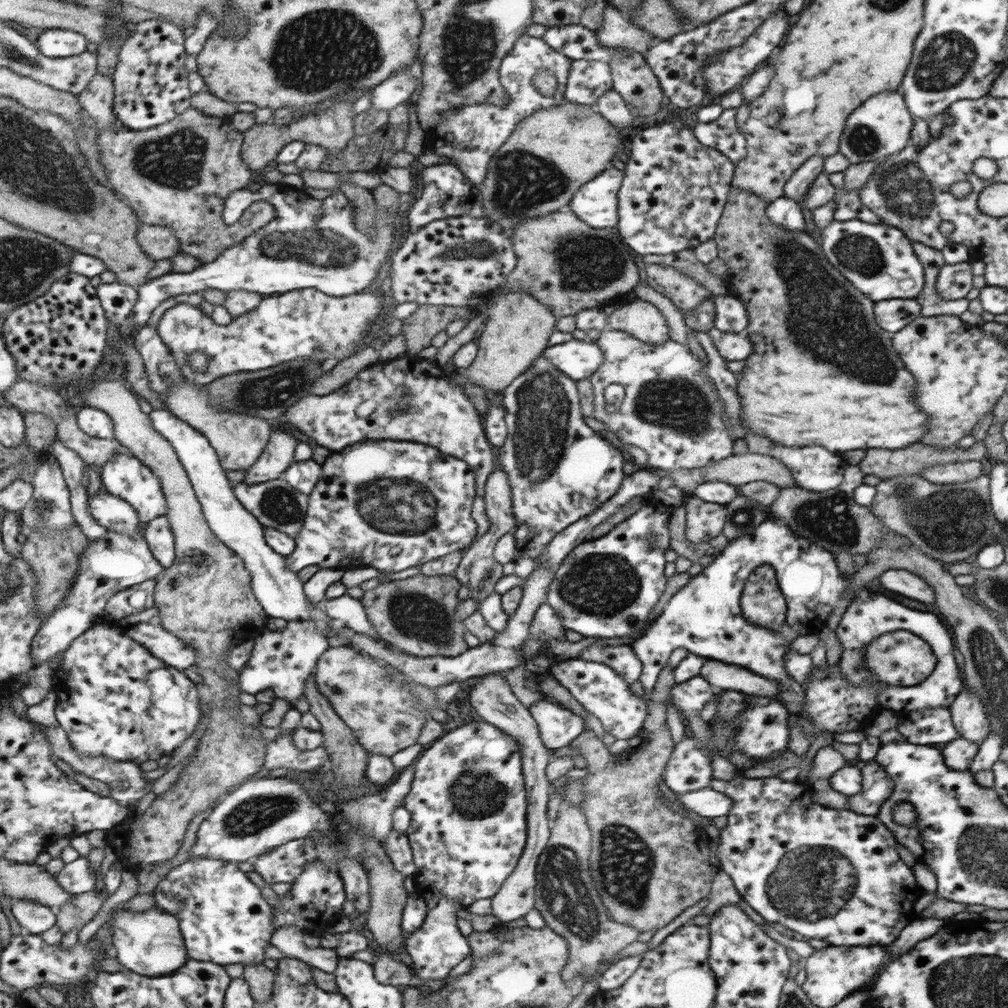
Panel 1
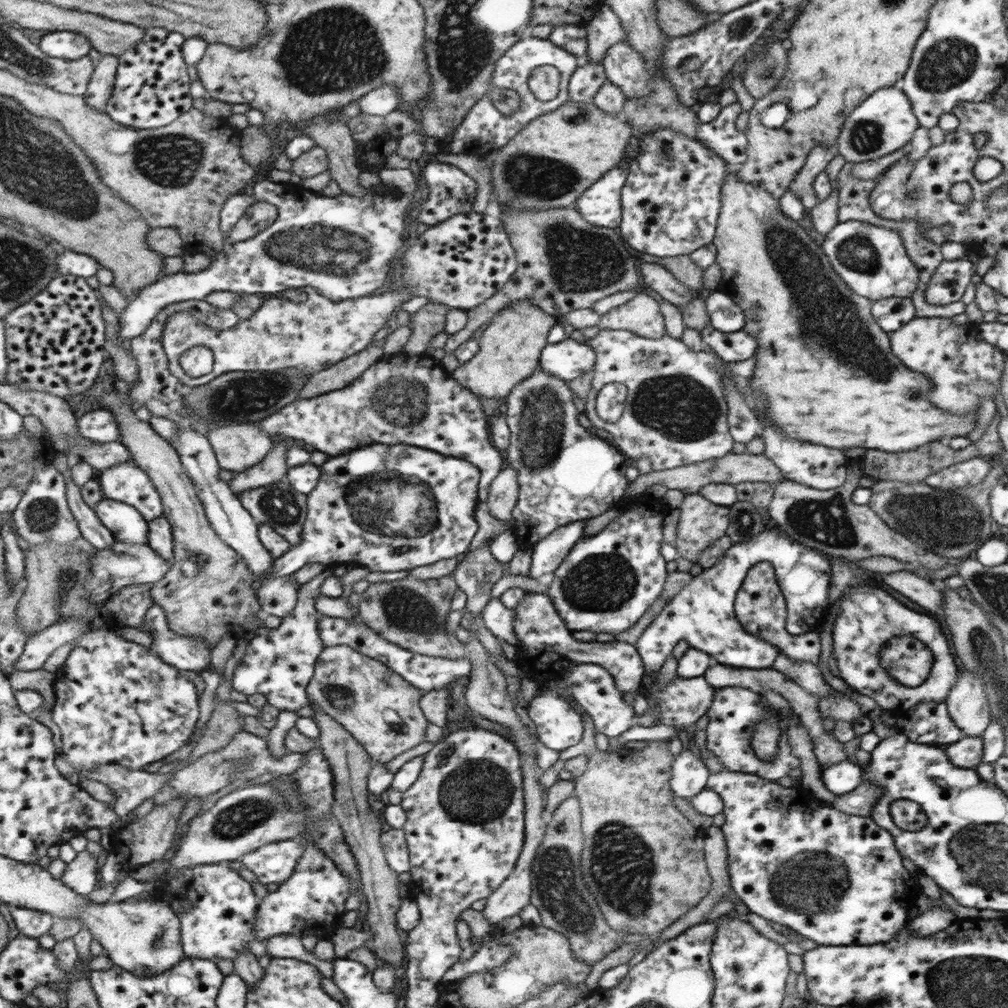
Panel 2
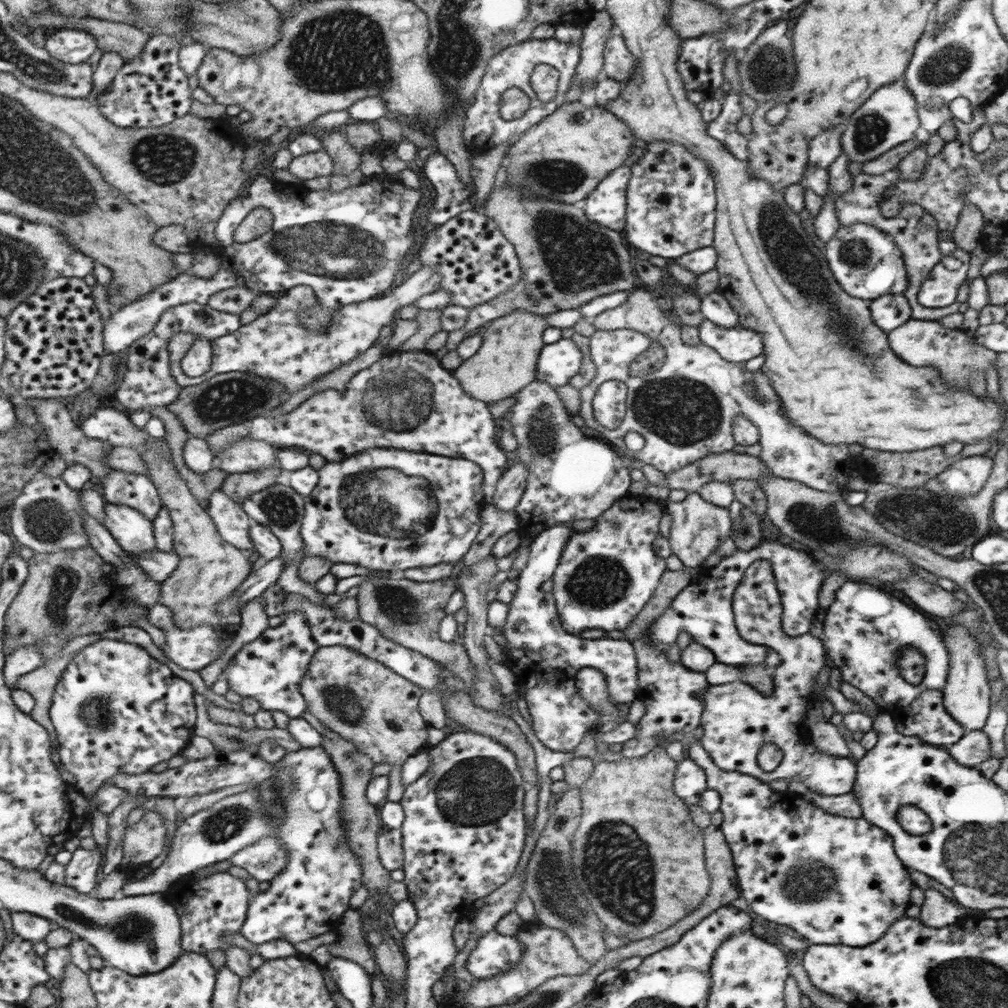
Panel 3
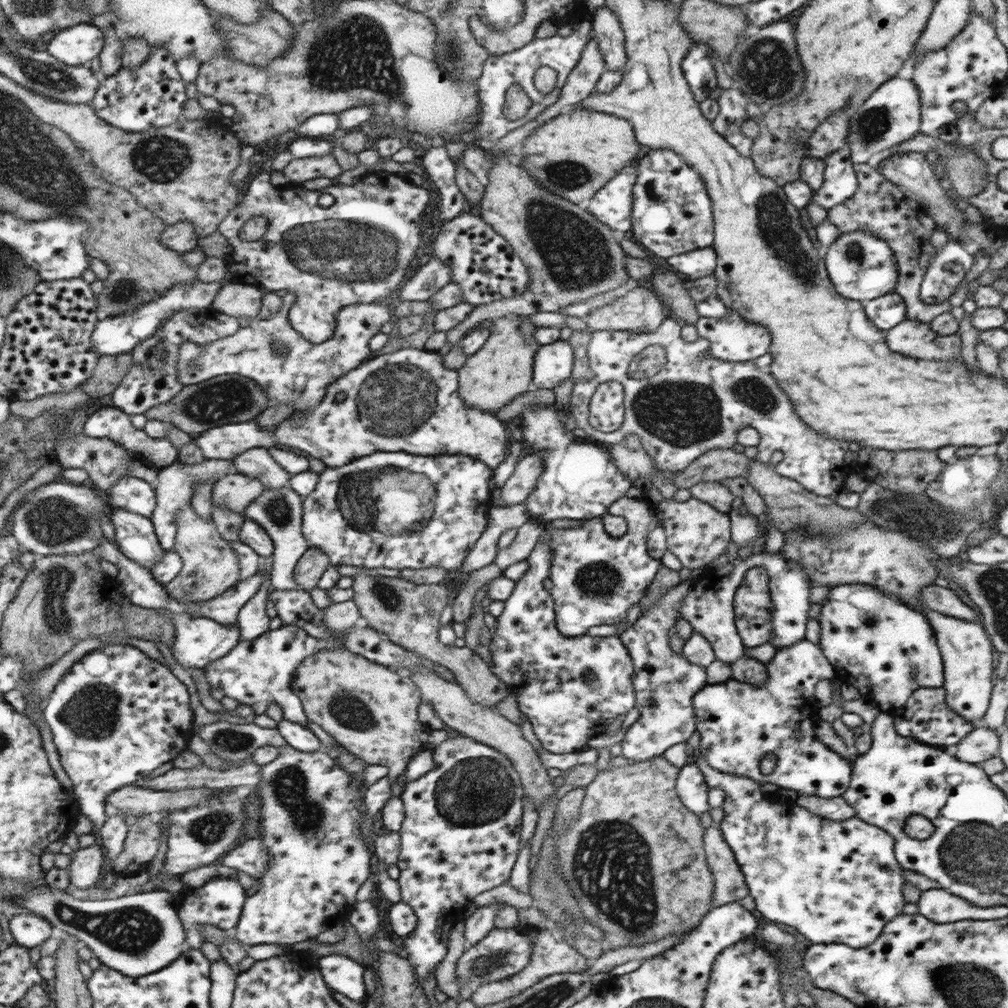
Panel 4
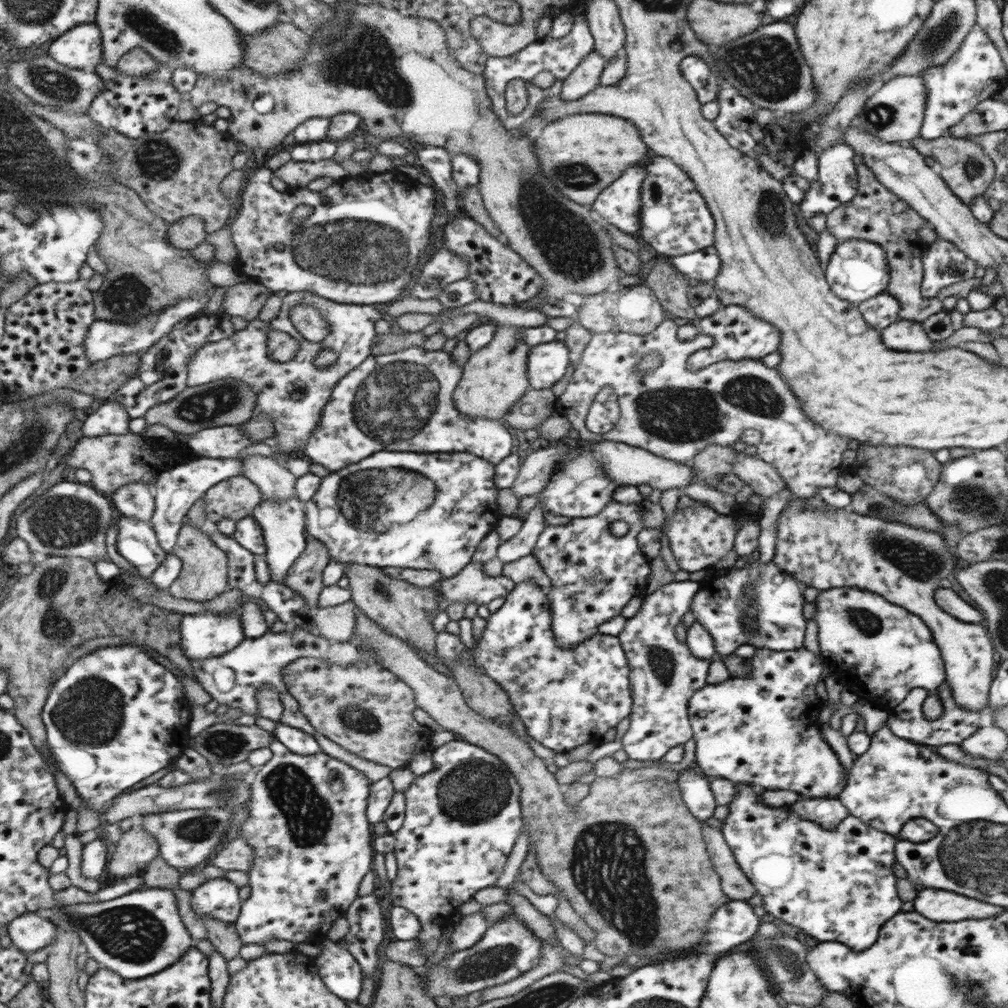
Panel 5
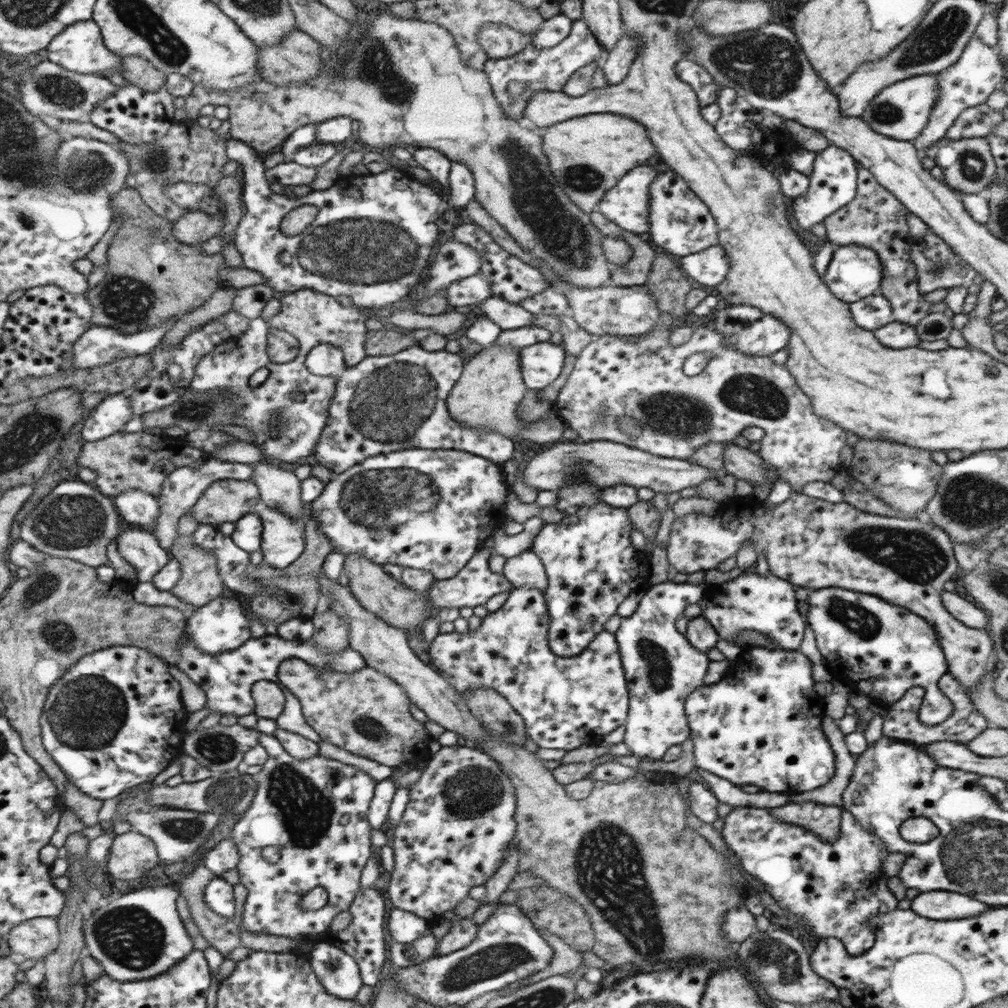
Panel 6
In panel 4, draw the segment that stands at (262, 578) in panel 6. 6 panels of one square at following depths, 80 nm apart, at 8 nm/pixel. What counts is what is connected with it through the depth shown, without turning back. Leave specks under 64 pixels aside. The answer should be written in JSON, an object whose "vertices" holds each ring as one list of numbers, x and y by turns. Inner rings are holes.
{"vertices":[[310,547,297,564,295,583,299,585,299,589,313,592,315,588,318,588,321,578,331,566,329,556,323,550]]}

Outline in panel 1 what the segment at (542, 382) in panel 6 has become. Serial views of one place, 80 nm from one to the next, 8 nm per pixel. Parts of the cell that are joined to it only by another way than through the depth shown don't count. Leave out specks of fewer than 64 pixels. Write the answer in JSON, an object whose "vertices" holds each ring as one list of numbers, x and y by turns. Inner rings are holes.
{"vertices":[[571,339,563,344,548,346,543,354,573,380,590,377,602,361,599,347,587,339]]}

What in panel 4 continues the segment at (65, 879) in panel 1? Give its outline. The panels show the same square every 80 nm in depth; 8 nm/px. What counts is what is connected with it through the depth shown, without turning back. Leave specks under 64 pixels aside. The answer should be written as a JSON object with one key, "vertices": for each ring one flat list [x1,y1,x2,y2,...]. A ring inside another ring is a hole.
{"vertices":[[95,843,71,854,68,870,73,889,90,889,99,885,105,866,105,852]]}

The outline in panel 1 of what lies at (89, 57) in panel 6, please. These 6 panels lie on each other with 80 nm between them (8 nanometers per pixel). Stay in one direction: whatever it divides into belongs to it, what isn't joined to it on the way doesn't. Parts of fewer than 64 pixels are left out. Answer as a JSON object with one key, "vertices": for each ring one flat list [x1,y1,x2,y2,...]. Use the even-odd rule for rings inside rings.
{"vertices":[[51,28,37,37,36,44,45,56,67,58,87,52,89,41,87,36,72,29]]}

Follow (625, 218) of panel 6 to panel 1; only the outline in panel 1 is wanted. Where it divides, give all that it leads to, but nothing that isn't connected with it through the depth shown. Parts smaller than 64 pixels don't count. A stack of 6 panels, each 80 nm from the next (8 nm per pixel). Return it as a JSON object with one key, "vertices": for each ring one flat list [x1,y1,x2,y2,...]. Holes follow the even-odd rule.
{"vertices":[[611,166,577,192,567,210,591,228,611,229,619,222,621,171]]}

